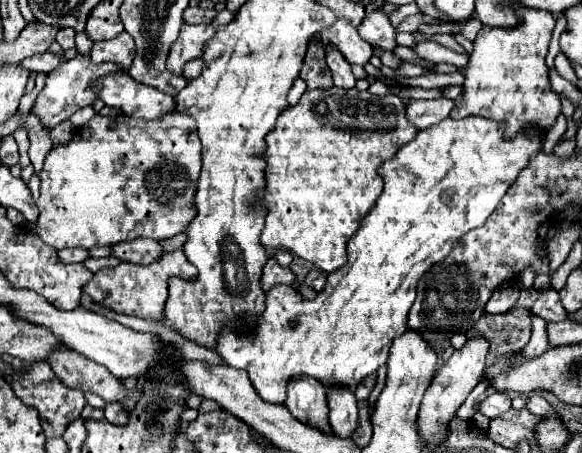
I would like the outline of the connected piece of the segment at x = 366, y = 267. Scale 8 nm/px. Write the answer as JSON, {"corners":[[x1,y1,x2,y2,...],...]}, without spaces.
{"corners":[[469,115,465,119,445,117,437,125,421,129,413,141,397,151,395,159,381,165,379,173,385,189,373,211,363,217,361,229,347,243,347,265,329,273,323,291,313,301,301,297,289,285,273,285,265,291,265,311,251,315,251,323,239,327,225,325,217,337,217,353,235,369,245,369,261,399,269,403,285,401,287,379,311,375,325,385,347,385,351,391,377,367,387,363,393,339,407,329,407,313,417,295,417,283,439,261,443,261,455,239,481,227,495,211,501,197,515,183,521,169,543,149,545,131,525,127,515,137,505,139,505,123]]}

